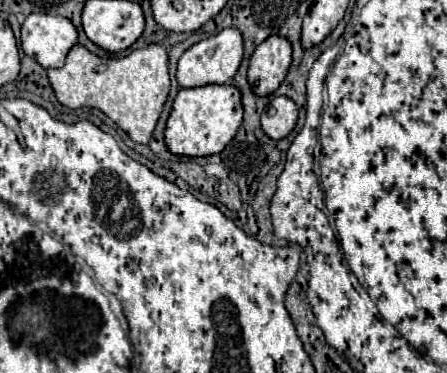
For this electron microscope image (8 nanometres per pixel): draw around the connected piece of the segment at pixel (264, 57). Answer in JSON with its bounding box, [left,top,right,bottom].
[247,36,291,96]

